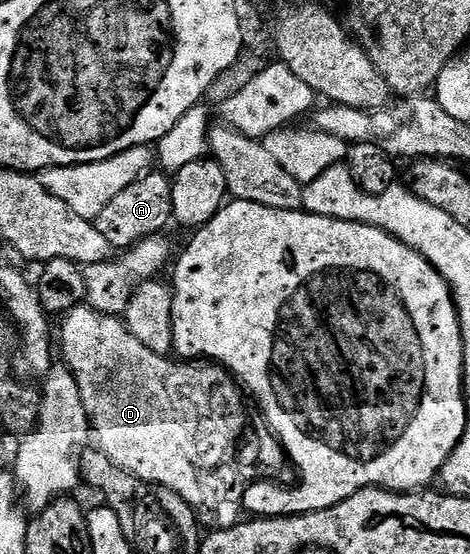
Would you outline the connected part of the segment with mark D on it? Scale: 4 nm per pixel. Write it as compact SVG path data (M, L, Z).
M80 305L68 311L62 316L63 323L63 359L62 362L73 373L77 385L81 389L81 405L85 405L85 413L91 422L93 432L93 443L98 450L113 461L113 465L121 465L129 473L133 473L144 485L154 485L173 489L173 493L181 493L181 498L189 501L193 513L199 518L200 524L204 528L220 531L229 529L240 522L243 510L244 484L239 484L239 475L235 472L235 450L239 447L239 438L243 435L243 430L249 427L249 410L243 404L244 392L240 384L236 382L230 371L222 365L216 365L211 361L176 361L166 355L153 353L153 349L145 349L137 337L128 329L126 322L120 316L106 315L103 311L96 311L94 307Z

